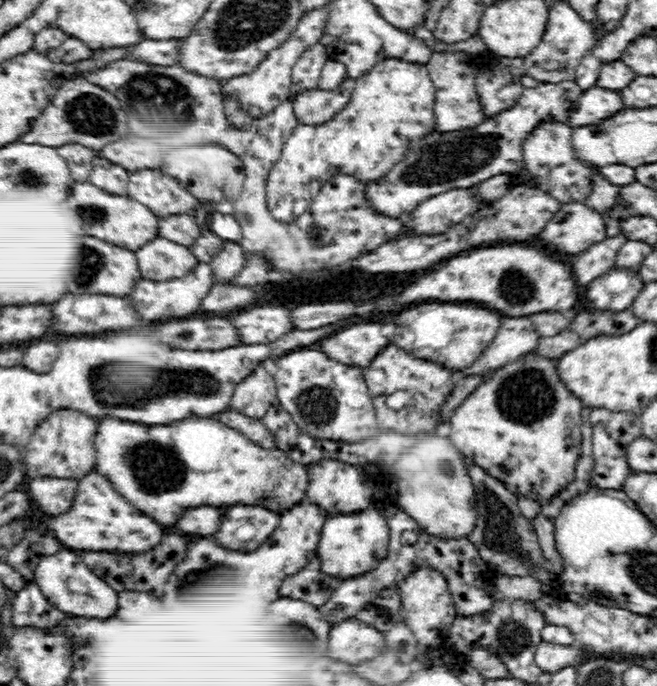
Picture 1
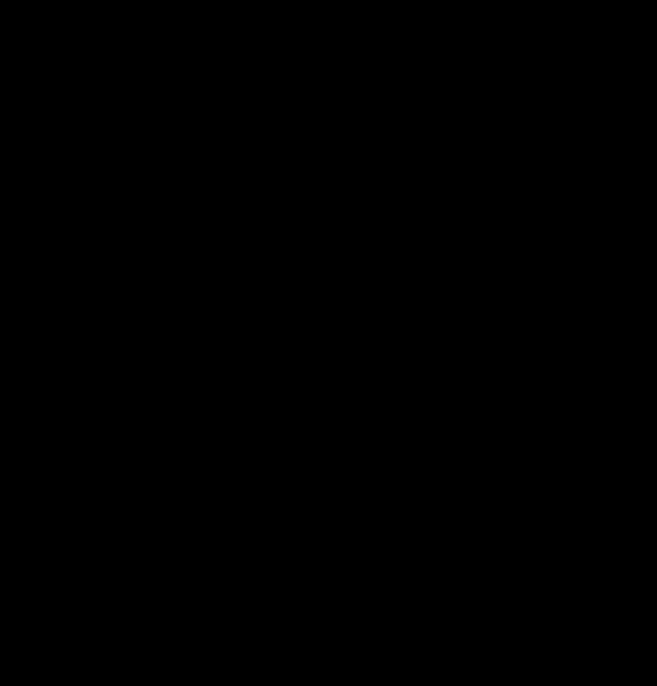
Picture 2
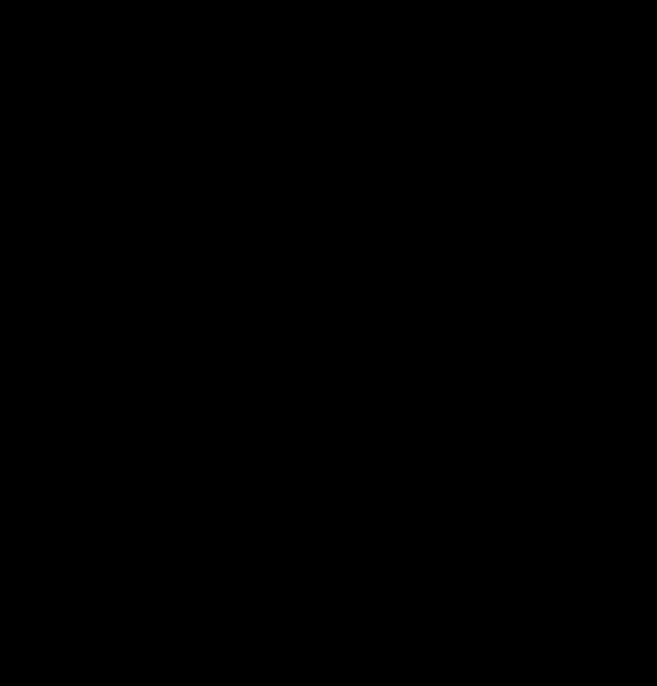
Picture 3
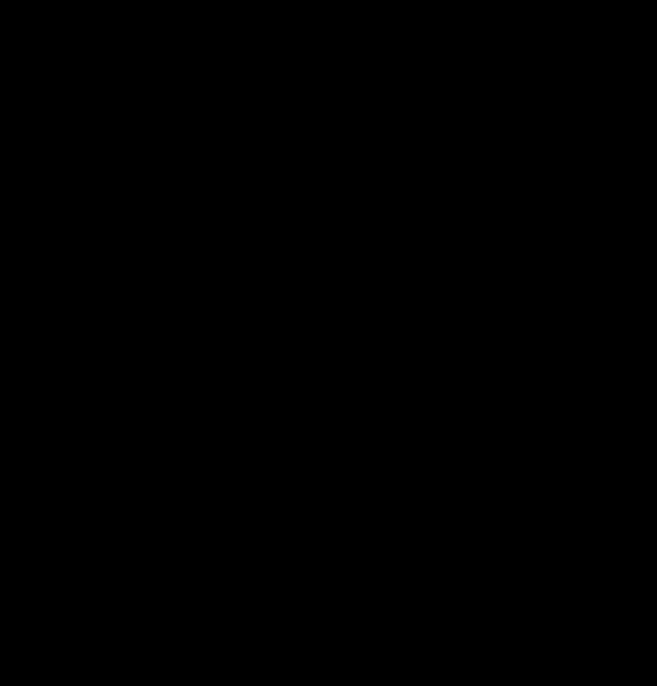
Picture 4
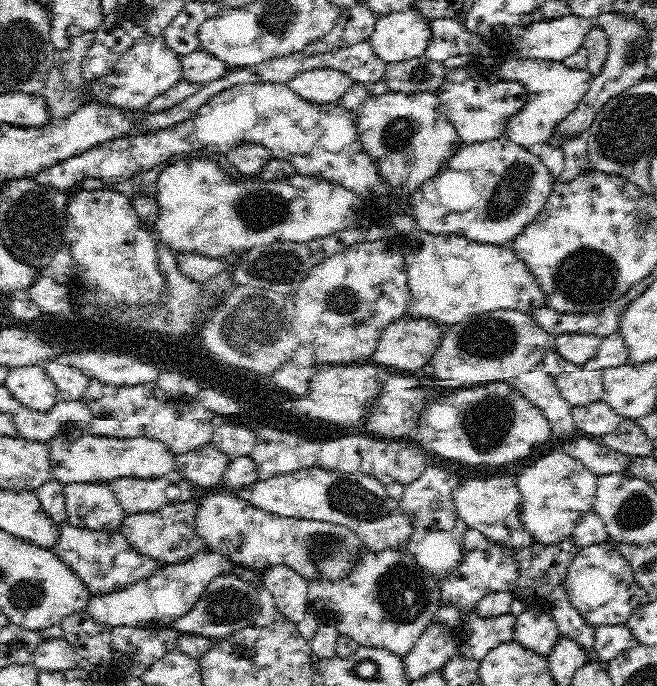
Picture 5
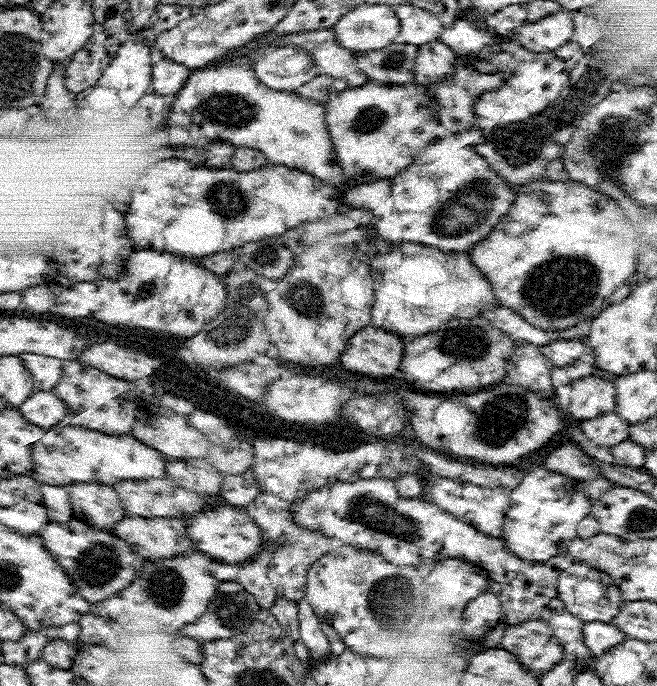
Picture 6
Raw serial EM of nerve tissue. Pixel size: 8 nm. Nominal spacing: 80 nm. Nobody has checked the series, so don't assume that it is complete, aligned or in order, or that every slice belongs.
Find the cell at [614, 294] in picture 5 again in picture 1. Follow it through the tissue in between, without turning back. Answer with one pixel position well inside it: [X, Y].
[518, 427]

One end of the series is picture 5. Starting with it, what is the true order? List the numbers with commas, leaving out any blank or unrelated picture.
5, 6, 1

